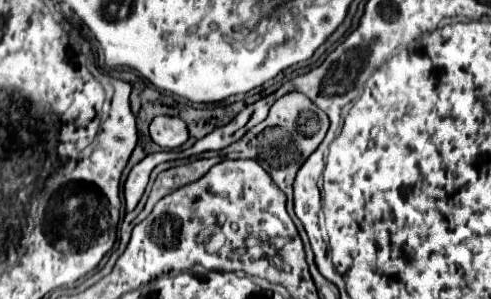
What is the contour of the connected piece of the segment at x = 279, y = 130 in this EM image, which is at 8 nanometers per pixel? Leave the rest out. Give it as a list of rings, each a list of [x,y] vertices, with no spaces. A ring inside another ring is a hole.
[[[287,93],[271,105],[269,115],[263,123],[249,129],[235,143],[235,153],[239,153],[239,159],[245,157],[263,165],[273,177],[275,185],[287,197],[291,197],[291,185],[297,169],[305,163],[307,155],[311,155],[315,147],[319,147],[327,129],[329,129],[329,119],[317,105],[313,105],[303,93]]]

